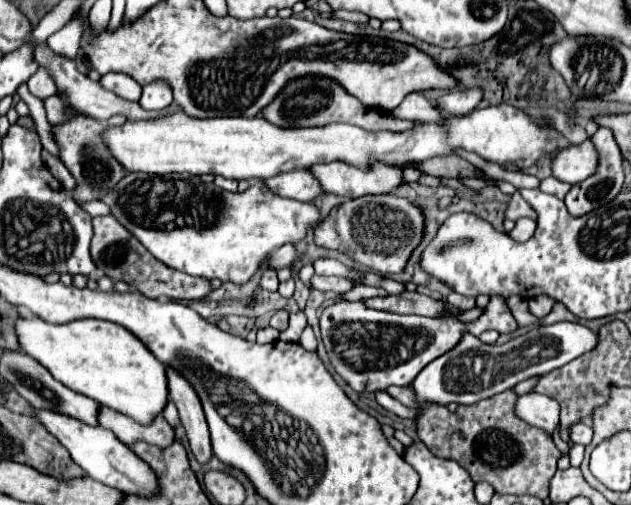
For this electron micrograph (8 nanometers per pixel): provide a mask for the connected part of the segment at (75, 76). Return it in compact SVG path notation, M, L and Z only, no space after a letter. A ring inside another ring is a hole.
M43 41L43 43L37 43L35 49L33 49L33 61L47 69L49 77L55 81L57 85L57 93L63 95L67 99L67 103L81 115L87 115L87 117L95 117L97 121L107 121L111 115L115 113L123 113L127 115L127 119L143 119L143 117L159 117L163 113L173 113L173 107L169 109L163 109L163 111L145 111L141 109L139 103L129 103L129 101L119 101L119 97L115 97L113 93L107 93L97 81L91 81L87 79L83 73L77 71L77 65L75 65L75 59L69 59L69 57L63 57L59 53L53 53L49 49L49 45Z

